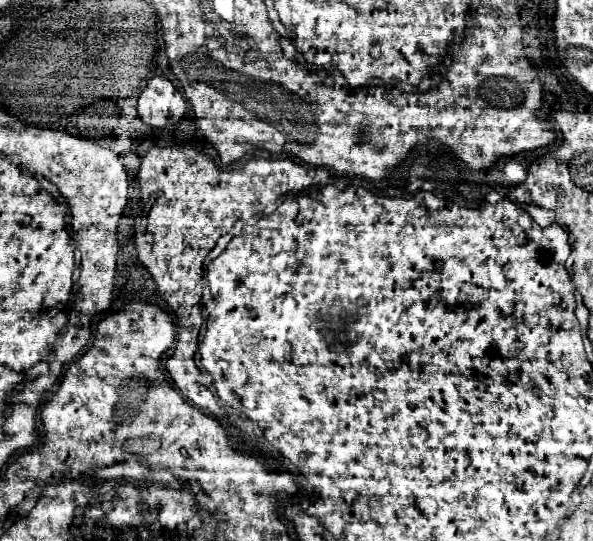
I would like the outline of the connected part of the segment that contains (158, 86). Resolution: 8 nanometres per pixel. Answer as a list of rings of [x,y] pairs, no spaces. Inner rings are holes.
[[[154,76],[138,96],[138,116],[144,124],[154,128],[166,128],[176,124],[186,112],[186,100],[176,86],[164,78]]]

